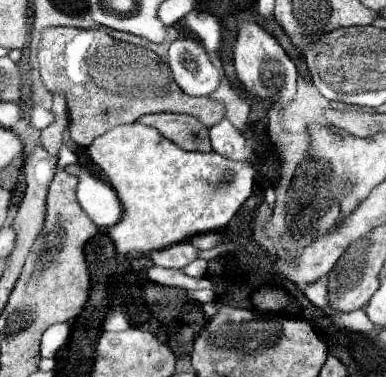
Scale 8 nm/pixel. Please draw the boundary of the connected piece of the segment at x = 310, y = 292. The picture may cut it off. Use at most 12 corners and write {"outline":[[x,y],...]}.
{"outline":[[327,280],[305,288],[305,296],[323,312],[331,312],[327,302]]}

